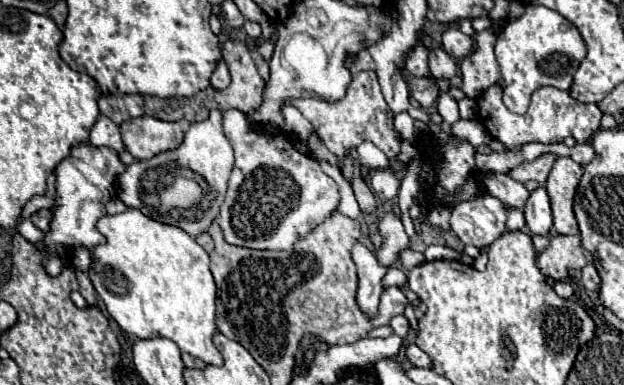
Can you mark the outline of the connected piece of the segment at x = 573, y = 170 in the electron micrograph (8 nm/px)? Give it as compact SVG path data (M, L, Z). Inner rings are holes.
M558 158L548 174L546 192L552 204L554 230L558 234L578 234L578 224L572 212L572 202L576 194L576 186L582 176L582 166L572 158Z

